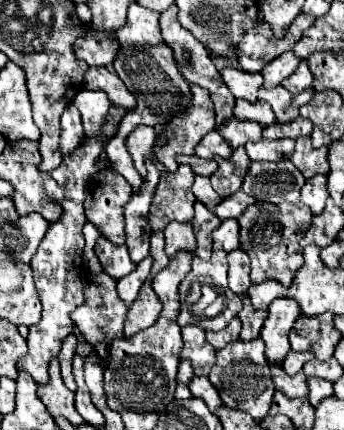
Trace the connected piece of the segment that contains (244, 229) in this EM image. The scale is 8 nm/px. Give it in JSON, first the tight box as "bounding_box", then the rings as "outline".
{"bounding_box":[237,203,313,285],"outline":[[[255,203],[237,219],[241,225],[241,249],[251,257],[251,281],[259,283],[265,279],[277,279],[283,285],[289,285],[295,271],[303,265],[303,253],[299,241],[303,239],[305,231],[311,227],[313,213],[303,205],[297,203]]]}

